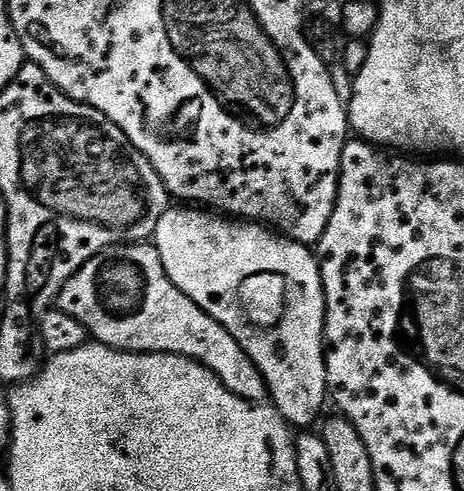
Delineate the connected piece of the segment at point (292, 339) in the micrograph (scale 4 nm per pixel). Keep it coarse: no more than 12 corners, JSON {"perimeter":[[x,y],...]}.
{"perimeter":[[169,208],[171,283],[259,367],[290,426],[330,392],[314,250]]}

